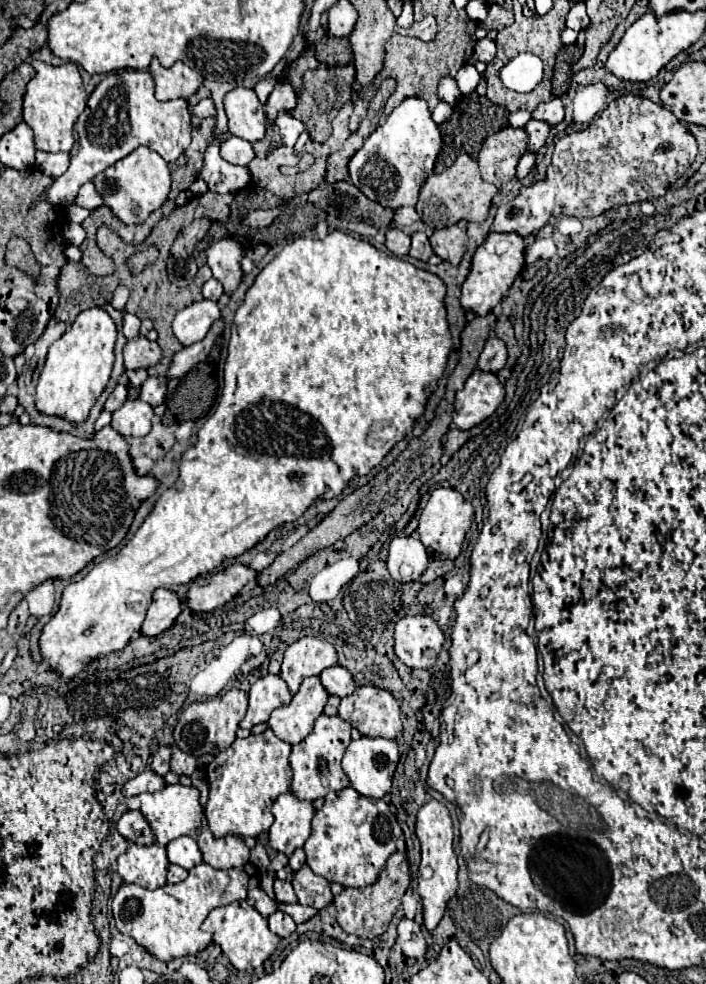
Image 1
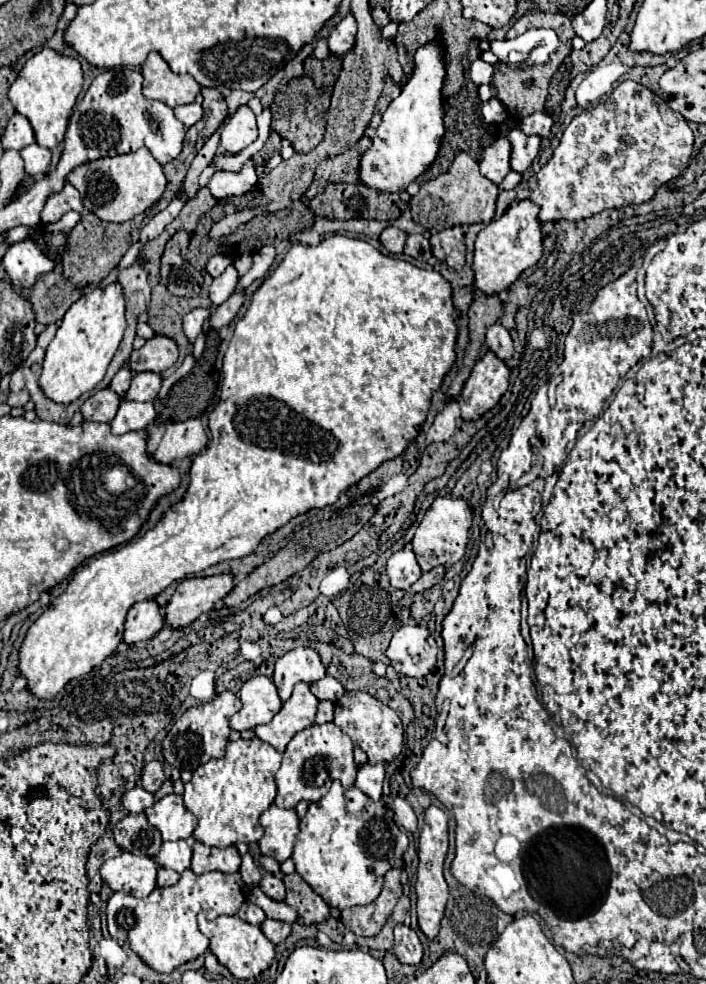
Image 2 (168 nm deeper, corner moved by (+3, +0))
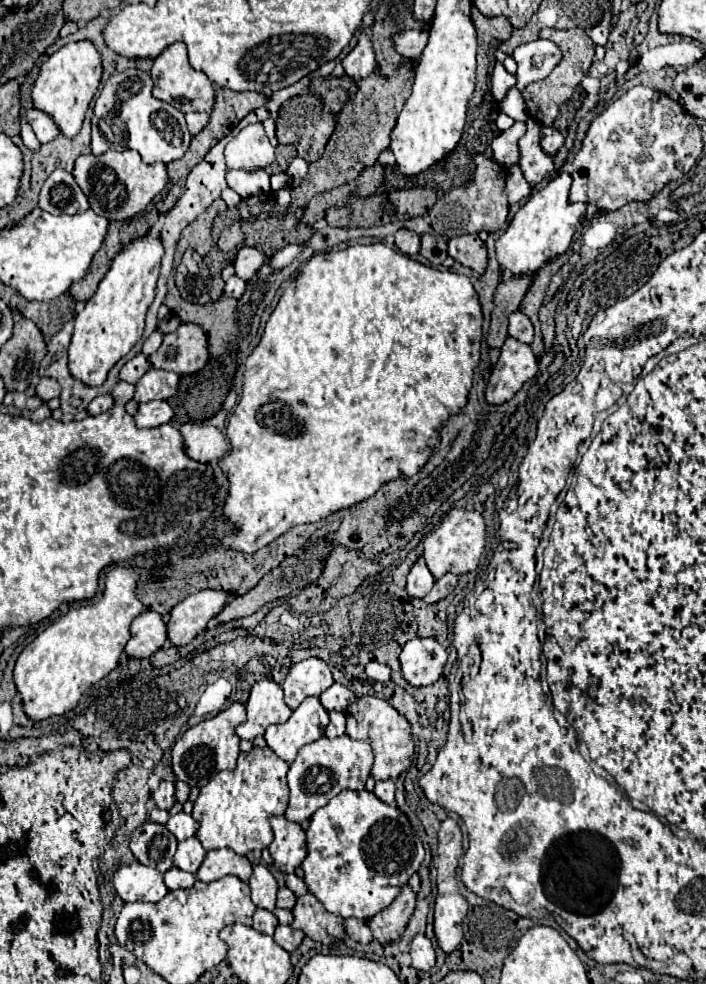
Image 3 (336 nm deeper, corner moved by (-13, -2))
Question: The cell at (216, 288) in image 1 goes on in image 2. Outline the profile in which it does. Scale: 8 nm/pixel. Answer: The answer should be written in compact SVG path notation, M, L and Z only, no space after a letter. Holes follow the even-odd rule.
M228 265L226 271L216 277L210 285L210 299L212 299L212 305L222 305L232 293L234 293L234 287L238 283L238 271L234 265Z

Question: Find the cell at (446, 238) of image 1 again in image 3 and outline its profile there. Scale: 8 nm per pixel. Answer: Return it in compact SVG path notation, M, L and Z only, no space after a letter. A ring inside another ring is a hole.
M462 235L448 241L448 255L454 261L460 261L464 267L474 269L476 273L484 273L488 265L486 245L480 241L478 235Z

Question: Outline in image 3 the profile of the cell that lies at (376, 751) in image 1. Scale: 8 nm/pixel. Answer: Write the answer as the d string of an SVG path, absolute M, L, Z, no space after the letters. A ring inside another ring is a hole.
M378 781L374 787L374 795L384 803L394 805L394 781Z

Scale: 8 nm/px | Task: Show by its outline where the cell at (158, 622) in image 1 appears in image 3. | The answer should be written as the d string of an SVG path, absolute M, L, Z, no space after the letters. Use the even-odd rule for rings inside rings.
M144 611L130 625L130 639L124 653L132 659L144 659L162 649L166 639L166 623L162 621L162 615Z

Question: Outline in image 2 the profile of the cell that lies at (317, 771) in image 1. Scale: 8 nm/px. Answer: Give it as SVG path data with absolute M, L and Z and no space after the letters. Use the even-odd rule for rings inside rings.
M322 723L322 725L310 725L296 733L292 741L288 743L282 759L282 767L276 773L278 783L278 795L276 805L290 809L296 807L302 799L304 801L318 801L322 795L328 793L330 783L334 779L342 781L344 787L352 787L356 779L356 763L352 757L352 741L348 735L342 733L340 727L334 723Z

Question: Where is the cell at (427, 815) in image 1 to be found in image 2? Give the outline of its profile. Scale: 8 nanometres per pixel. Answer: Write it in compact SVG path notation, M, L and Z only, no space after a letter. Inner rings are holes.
M428 807L424 811L424 827L418 841L418 875L416 875L416 895L418 895L418 925L428 939L434 939L444 917L446 901L450 897L448 883L444 879L444 859L448 853L448 815L438 807Z

